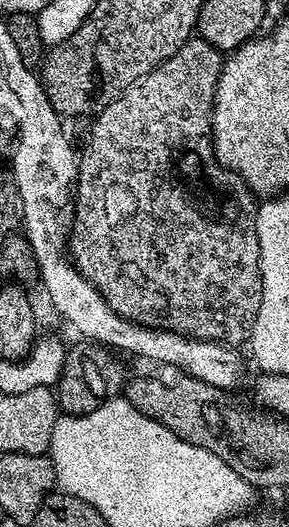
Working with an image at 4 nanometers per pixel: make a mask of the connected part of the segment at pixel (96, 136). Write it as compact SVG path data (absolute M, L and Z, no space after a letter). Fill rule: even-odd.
M192 37L187 40L173 57L157 65L145 77L141 77L117 101L113 101L98 115L94 116L91 136L77 159L77 178L73 188L73 218L69 228L69 255L79 274L92 283L105 297L105 301L121 317L142 327L156 327L172 331L190 339L228 345L246 344L261 305L261 269L259 268L259 238L255 224L257 195L237 173L227 170L215 159L215 144L211 137L211 125L215 110L215 90L223 68L224 52L218 51L203 39Z

